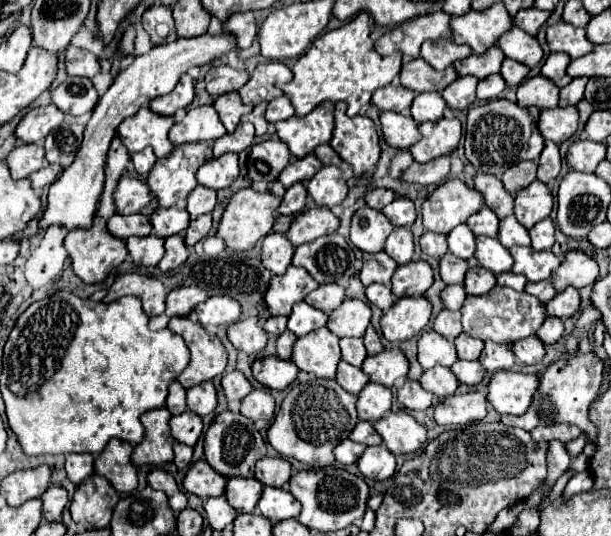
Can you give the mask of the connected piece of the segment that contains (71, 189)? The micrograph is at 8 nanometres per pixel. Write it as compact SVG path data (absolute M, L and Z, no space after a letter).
M231 33L221 35L199 35L191 39L175 39L171 43L163 43L159 47L153 47L145 55L137 55L127 69L121 69L115 77L113 85L103 93L103 97L97 101L93 115L85 127L85 137L81 143L81 149L75 157L75 161L61 173L61 177L49 187L47 197L47 209L41 219L41 227L49 227L53 223L65 225L67 229L77 227L89 227L93 221L93 215L97 211L99 195L103 191L105 183L105 165L107 165L107 151L111 145L111 139L115 137L115 129L121 121L127 117L135 117L135 113L149 105L151 99L157 95L167 95L173 91L175 83L179 83L179 77L193 65L207 65L219 59L221 55L235 51L237 41Z

